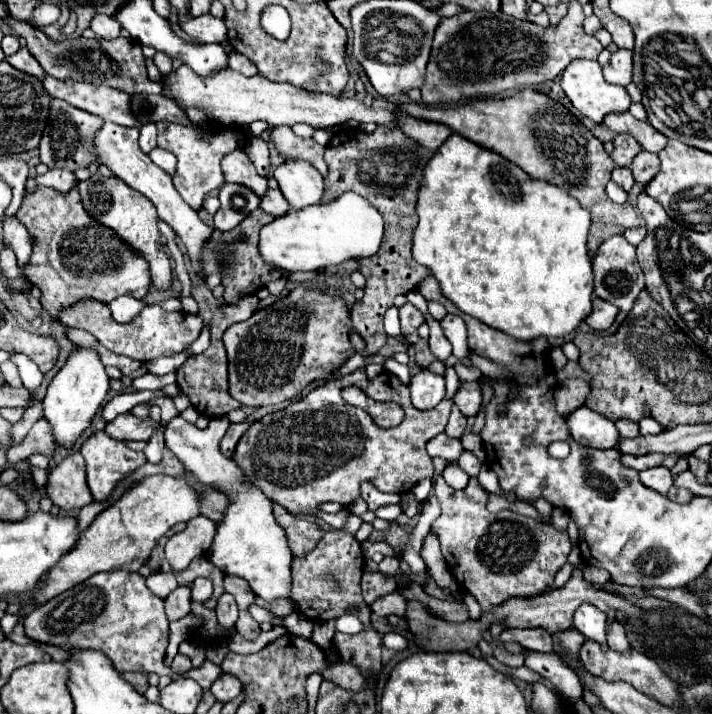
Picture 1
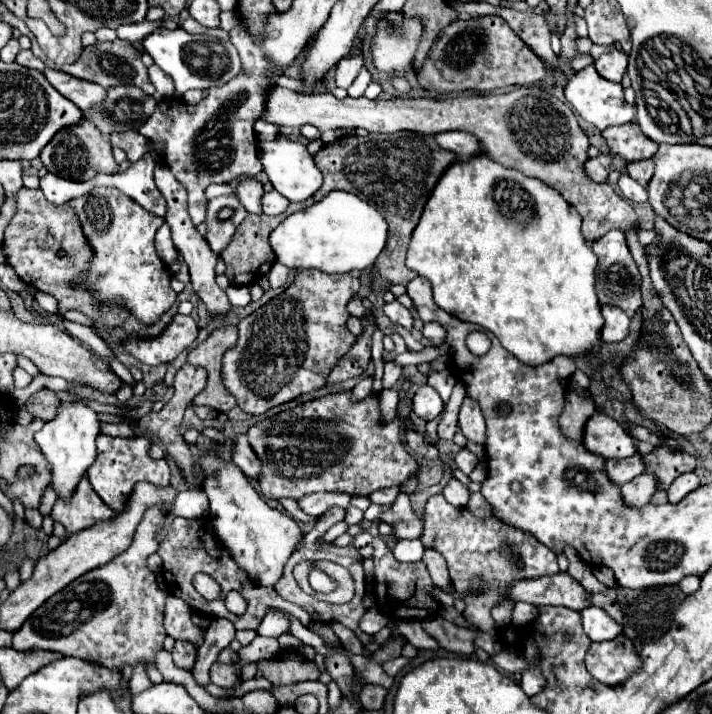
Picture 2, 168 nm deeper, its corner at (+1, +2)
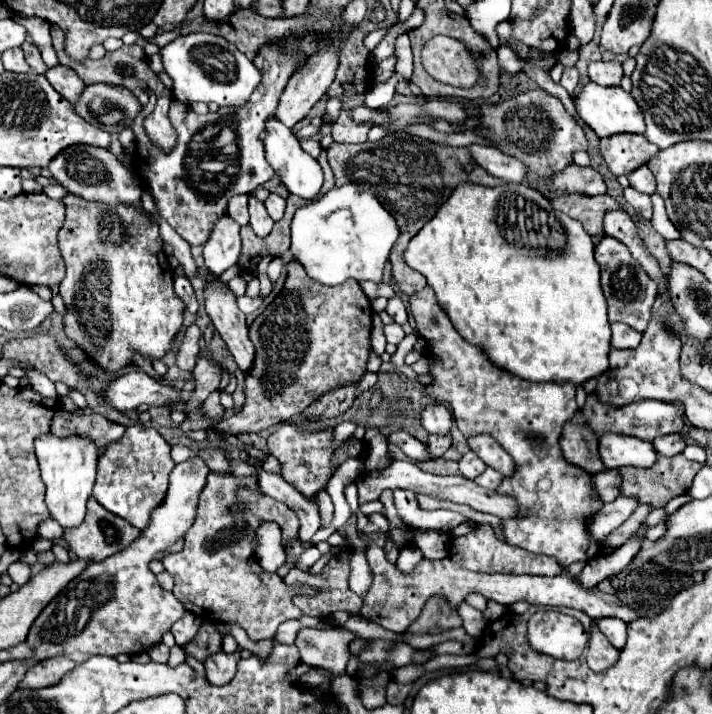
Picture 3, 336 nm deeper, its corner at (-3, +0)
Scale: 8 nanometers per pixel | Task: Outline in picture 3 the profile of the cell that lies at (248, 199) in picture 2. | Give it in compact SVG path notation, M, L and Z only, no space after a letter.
M250 196L250 226L252 226L254 234L260 236L260 238L268 236L272 226L274 226L274 222L270 220L264 204L260 200L252 198L252 196Z

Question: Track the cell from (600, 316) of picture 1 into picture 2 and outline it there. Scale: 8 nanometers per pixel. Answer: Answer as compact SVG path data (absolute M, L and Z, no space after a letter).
M604 304L602 306L602 316L604 316L604 326L602 326L602 340L604 342L620 342L626 338L628 334L628 324L630 318L626 316L624 310L620 310L618 306L612 304Z

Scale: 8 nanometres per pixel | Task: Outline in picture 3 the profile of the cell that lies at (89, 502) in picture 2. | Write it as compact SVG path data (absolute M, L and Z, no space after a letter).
M94 498L88 500L88 512L86 512L84 522L78 528L72 528L70 532L64 532L64 538L70 544L70 550L78 558L90 560L90 562L102 562L104 558L128 548L138 536L140 536L138 528L134 528L130 522L114 516L112 512L106 512Z

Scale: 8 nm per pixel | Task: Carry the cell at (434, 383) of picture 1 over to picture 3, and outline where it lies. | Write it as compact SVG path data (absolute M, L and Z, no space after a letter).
M428 404L422 410L420 420L422 420L422 426L426 428L426 432L438 434L438 436L446 436L452 426L452 416L442 404Z

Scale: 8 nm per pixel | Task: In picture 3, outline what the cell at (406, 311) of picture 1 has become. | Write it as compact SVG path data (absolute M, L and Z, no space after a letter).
M394 296L394 298L390 298L390 300L388 300L386 312L388 312L388 314L392 316L392 320L394 320L394 322L398 322L398 324L404 324L404 322L408 320L406 306L402 304L402 300L400 300L398 296Z

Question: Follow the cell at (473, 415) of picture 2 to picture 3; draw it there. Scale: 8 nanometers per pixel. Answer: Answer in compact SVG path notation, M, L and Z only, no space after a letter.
M476 436L474 440L468 440L468 446L490 468L498 470L504 476L514 474L514 466L516 466L514 460L510 460L510 454L506 450L502 450L502 446L498 446L492 436Z

